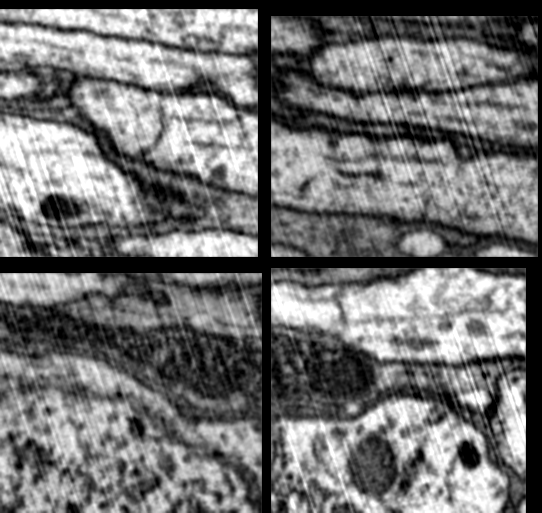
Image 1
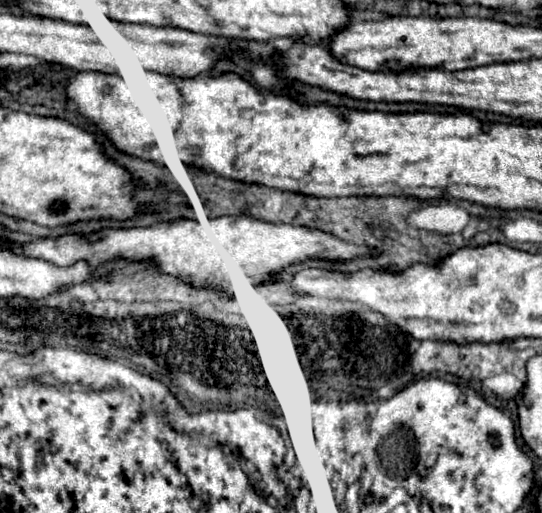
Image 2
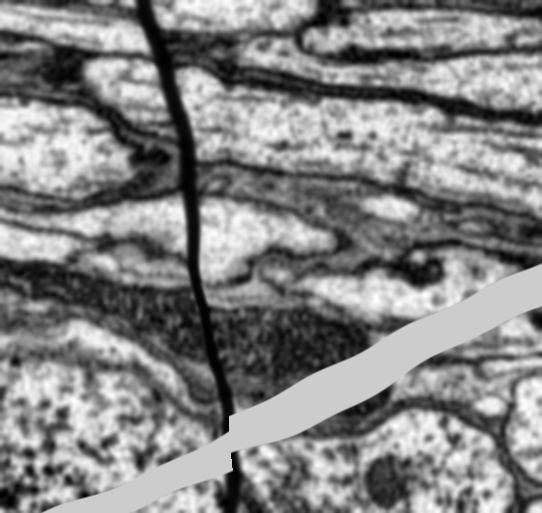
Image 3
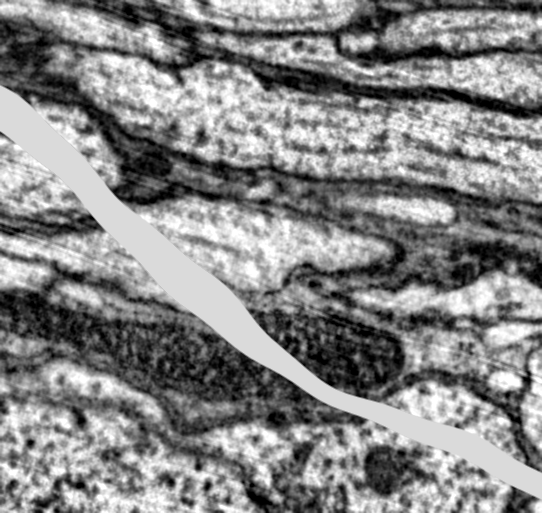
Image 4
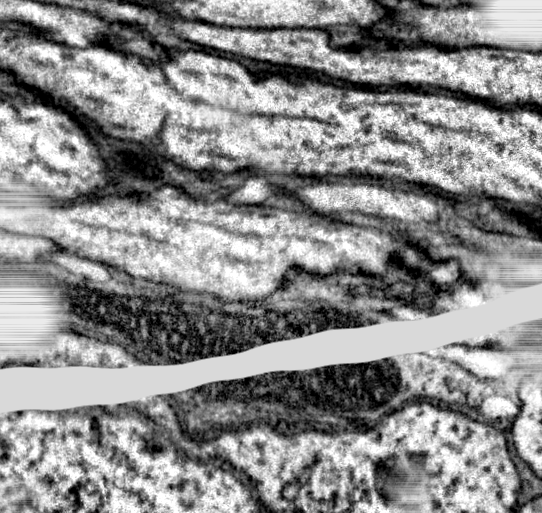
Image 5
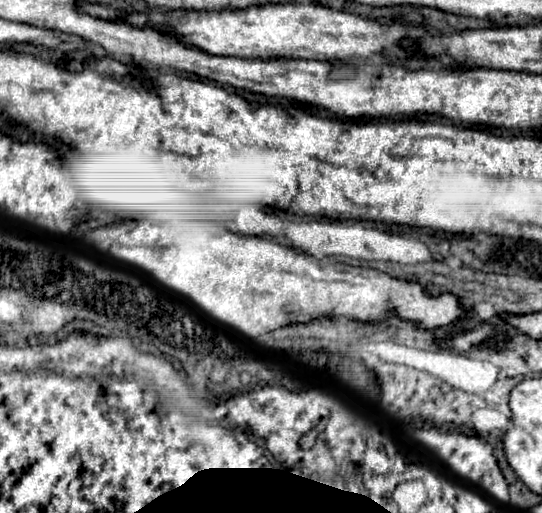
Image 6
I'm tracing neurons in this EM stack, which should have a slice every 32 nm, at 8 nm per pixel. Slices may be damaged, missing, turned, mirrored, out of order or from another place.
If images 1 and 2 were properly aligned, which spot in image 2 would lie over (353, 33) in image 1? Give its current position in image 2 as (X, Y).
(368, 12)

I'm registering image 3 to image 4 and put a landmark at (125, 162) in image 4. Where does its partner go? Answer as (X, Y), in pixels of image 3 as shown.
(127, 157)

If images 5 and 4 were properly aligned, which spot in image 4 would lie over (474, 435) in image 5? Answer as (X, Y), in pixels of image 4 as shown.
(481, 415)

